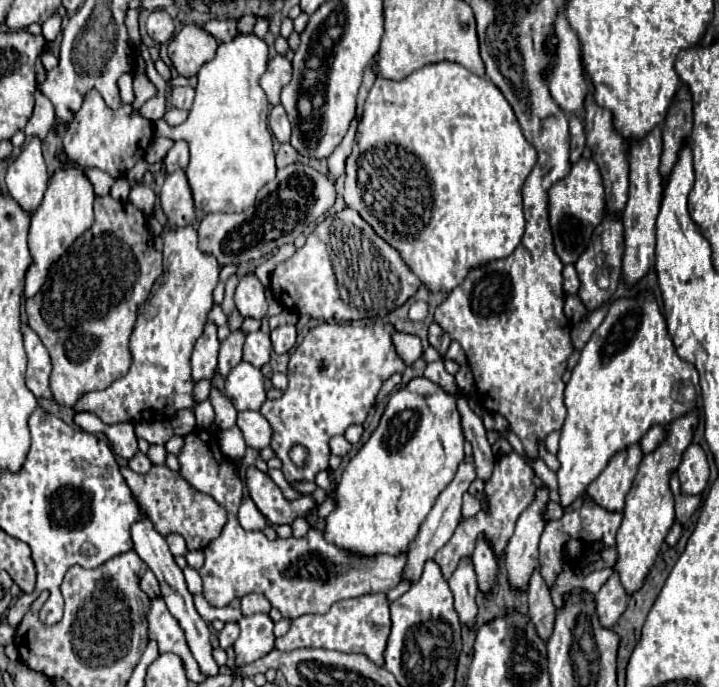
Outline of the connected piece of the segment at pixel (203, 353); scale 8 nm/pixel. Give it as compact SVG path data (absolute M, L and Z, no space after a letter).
M209 321L205 325L205 333L195 343L193 355L191 355L191 367L193 367L193 379L211 379L217 367L217 353L219 353L219 339L217 339L217 325Z

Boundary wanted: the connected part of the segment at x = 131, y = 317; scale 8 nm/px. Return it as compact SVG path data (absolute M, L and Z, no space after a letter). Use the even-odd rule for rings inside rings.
M97 197L95 199L95 223L93 227L83 233L69 249L65 255L61 255L59 261L55 261L49 269L49 275L45 279L45 283L41 285L41 289L33 295L33 297L27 297L25 301L25 313L27 313L27 325L39 335L41 343L47 347L49 355L51 355L51 361L53 361L53 373L51 373L51 391L53 391L53 399L59 403L59 405L65 405L65 407L73 407L73 403L87 391L95 391L95 389L105 389L109 383L113 383L115 379L123 377L129 369L129 351L127 351L127 343L129 343L129 335L133 331L133 325L135 325L135 309L137 305L141 305L147 297L149 297L149 289L153 285L153 281L161 275L163 267L161 267L161 253L155 251L153 247L153 235L149 233L149 227L147 227L147 217L135 207L131 205L129 201L121 203L121 201L115 201L111 197Z

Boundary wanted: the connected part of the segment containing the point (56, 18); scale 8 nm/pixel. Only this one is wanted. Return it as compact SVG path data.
M53 13L45 23L43 23L43 37L49 41L49 47L51 43L55 41L57 33L61 31L61 15L59 13Z

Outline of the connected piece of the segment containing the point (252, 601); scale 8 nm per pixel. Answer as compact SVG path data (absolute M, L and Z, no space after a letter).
M249 593L249 595L245 595L241 599L241 611L243 611L243 615L269 613L271 611L271 603L261 593Z

